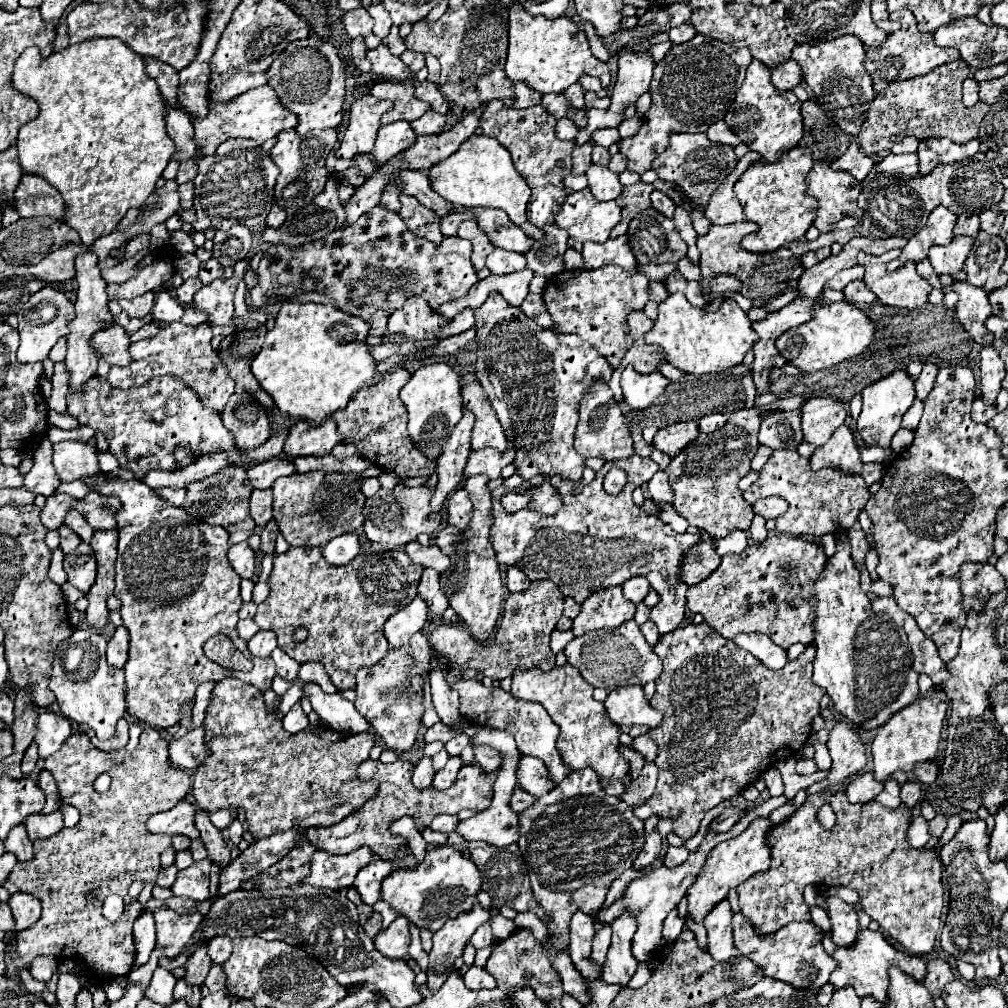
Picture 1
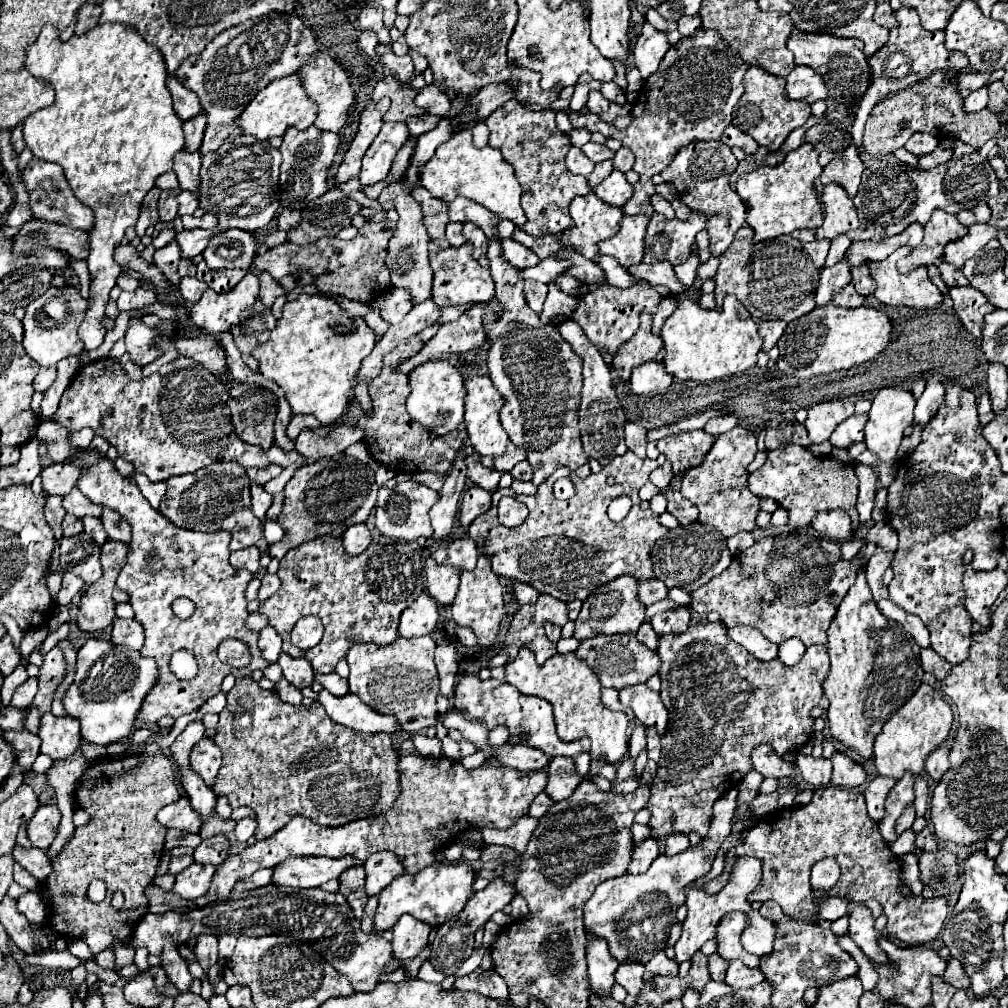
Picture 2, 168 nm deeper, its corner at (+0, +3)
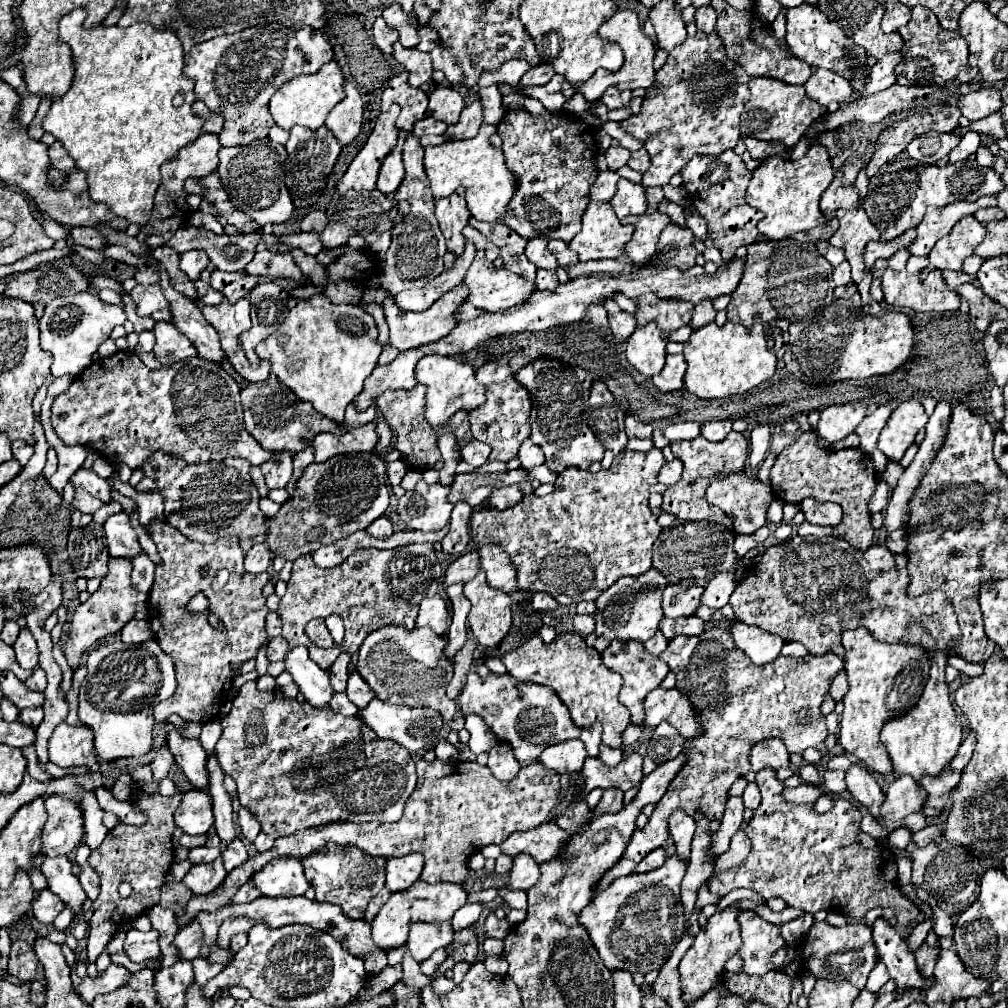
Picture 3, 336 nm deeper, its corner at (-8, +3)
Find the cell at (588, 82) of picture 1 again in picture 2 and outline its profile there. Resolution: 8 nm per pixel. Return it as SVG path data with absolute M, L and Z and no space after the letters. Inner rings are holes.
M609 82L609 84L601 84L601 94L605 98L609 98L611 102L617 102L617 104L625 104L625 92L615 84L615 82Z

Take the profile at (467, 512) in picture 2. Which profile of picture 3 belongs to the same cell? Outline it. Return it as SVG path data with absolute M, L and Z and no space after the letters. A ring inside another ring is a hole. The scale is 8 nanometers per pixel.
M511 484L511 486L503 486L503 488L495 488L491 498L489 498L489 504L495 508L495 510L505 510L505 508L511 508L513 504L521 502L523 500L523 492L517 484Z

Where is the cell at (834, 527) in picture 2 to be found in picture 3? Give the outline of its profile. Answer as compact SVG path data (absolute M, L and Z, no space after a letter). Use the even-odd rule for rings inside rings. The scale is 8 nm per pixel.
M805 498L801 502L801 510L807 522L817 526L837 526L843 518L843 510L839 504L833 502L817 502L813 498Z

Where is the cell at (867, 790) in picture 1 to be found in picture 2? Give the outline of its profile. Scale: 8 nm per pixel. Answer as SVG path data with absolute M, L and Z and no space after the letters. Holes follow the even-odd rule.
M875 776L875 778L867 784L863 796L865 796L865 800L867 800L867 810L869 810L869 816L871 816L873 820L881 820L881 818L885 816L883 802L885 802L889 790L893 788L893 784L895 784L895 780L893 780L893 778L885 778L885 776Z

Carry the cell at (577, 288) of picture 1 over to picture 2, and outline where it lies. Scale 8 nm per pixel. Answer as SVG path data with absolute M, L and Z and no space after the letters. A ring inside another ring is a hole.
M607 280L605 284L587 284L589 292L579 296L579 304L571 318L583 328L587 338L593 342L597 348L605 348L609 356L615 356L621 344L625 344L639 326L639 312L655 312L659 304L659 292L647 282L647 280L637 280L629 288L617 288L611 286Z

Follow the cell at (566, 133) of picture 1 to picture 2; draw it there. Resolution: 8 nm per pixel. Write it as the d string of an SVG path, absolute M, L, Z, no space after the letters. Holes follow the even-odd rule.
M575 128L575 130L571 130L567 136L569 136L571 144L577 146L577 148L581 148L581 144L587 144L589 138L591 138L591 134L589 134L585 128Z

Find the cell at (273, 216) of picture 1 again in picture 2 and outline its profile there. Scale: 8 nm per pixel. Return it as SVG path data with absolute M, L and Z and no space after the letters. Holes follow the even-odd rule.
M285 208L285 210L281 210L279 216L277 216L277 226L279 226L279 230L291 230L291 228L295 228L299 222L301 222L299 210L289 210L289 208Z

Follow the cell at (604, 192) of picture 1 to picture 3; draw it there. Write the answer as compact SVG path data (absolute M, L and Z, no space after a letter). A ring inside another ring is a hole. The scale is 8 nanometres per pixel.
M621 178L617 184L617 194L611 200L611 206L619 220L625 216L645 214L645 210L647 210L645 188L641 184L633 184L633 182Z

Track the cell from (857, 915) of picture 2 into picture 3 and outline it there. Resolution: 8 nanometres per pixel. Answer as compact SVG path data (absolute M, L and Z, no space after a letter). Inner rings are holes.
M883 918L873 924L873 940L881 962L887 966L891 980L895 980L895 994L905 994L911 988L927 990L933 986L933 976L925 978L915 962L915 954L899 932Z

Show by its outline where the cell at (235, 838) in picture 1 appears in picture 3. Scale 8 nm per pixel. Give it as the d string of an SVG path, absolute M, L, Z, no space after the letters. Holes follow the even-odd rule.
M239 808L237 812L237 822L241 828L241 834L245 836L245 840L253 842L257 838L257 834L261 832L261 824L259 820L249 812L249 808Z

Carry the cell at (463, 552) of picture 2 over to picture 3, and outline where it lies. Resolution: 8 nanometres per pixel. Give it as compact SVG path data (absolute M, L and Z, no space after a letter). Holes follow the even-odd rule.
M495 544L481 546L479 556L481 556L481 570L487 574L487 582L491 586L503 590L505 594L513 594L519 590L517 570L501 546Z

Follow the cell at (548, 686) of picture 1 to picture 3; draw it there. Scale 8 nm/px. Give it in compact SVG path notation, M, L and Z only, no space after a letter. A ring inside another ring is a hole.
M579 632L559 634L551 644L545 644L541 638L529 638L519 648L503 654L501 660L511 676L551 686L569 708L571 718L579 728L589 728L593 722L601 722L603 744L611 748L621 748L621 734L629 726L631 718L629 710L617 700L623 680L617 672L609 670L603 664L601 654L595 648L589 648Z

